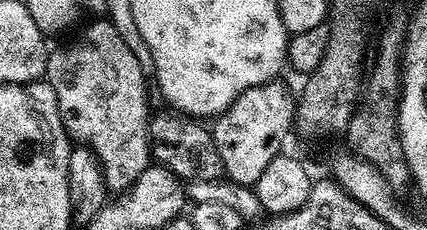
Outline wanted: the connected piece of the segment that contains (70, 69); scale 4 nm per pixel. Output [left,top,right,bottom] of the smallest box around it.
[45,18,152,194]

